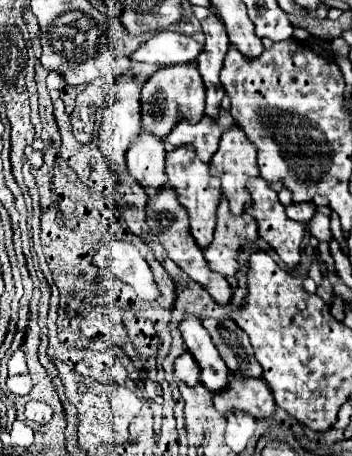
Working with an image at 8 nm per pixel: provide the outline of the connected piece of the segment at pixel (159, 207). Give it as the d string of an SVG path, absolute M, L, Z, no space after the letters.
M164 189L160 195L156 195L156 199L148 201L148 227L150 231L160 239L162 247L168 251L168 257L196 283L200 283L210 297L218 303L218 305L228 305L232 299L232 287L228 287L228 281L222 275L216 275L214 271L210 271L210 267L206 265L204 253L200 251L200 247L196 247L196 241L192 241L192 235L188 231L188 213L180 207L180 203L176 203L172 189Z

